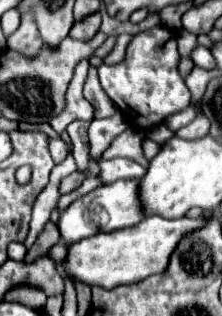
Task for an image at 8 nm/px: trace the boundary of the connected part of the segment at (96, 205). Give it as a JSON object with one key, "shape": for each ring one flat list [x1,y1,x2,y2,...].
{"shape":[[118,180,114,184,106,184,90,194,86,194,84,198,76,200,60,216,58,230,60,230,62,240,64,242,78,242,82,238,90,238,90,236,100,234,100,232,114,232,120,228,136,226,138,222,142,222,146,218,142,214,144,210,140,204,138,190,140,190,140,180]]}

